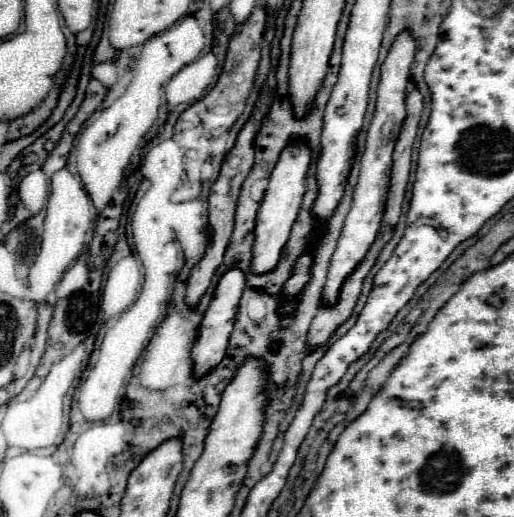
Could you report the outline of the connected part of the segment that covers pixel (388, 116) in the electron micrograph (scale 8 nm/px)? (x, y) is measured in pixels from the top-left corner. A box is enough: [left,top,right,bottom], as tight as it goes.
[324,34,414,304]

